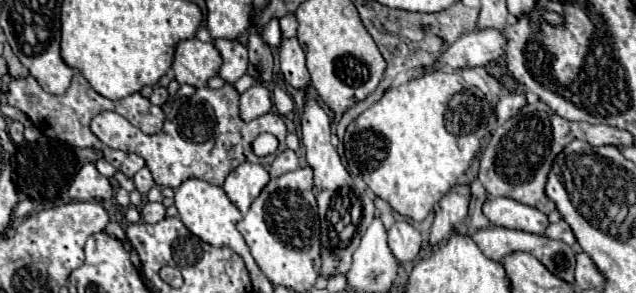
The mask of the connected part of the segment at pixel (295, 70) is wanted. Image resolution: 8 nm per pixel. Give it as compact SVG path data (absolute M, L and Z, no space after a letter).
M295 37L281 45L281 73L293 89L305 91L311 85L311 77L305 67L305 53Z

